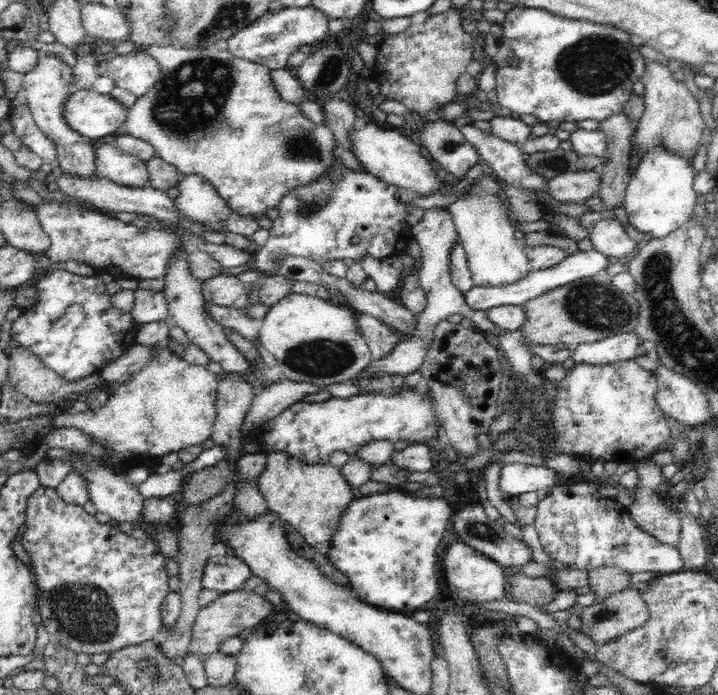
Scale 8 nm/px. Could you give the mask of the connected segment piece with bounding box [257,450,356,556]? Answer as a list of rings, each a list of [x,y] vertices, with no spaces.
[[[265,452],[266,466],[257,478],[258,491],[264,495],[266,504],[272,512],[279,514],[279,518],[284,522],[290,524],[298,533],[300,533],[308,545],[314,547],[316,553],[327,556],[329,553],[330,540],[334,537],[334,532],[341,526],[343,516],[346,508],[350,506],[350,502],[356,498],[354,488],[341,473],[341,469],[326,464],[310,464],[298,461],[297,458],[290,457],[289,454],[282,452]]]

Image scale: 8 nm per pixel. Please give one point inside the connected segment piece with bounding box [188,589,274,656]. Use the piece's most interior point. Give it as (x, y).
(228, 615)

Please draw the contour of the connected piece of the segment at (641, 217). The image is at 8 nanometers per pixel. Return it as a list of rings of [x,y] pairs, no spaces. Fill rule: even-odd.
[[[664,146],[650,152],[646,150],[625,192],[626,223],[642,233],[650,233],[654,239],[666,238],[694,215],[697,196],[693,189],[694,179],[694,168],[682,154],[670,152]]]

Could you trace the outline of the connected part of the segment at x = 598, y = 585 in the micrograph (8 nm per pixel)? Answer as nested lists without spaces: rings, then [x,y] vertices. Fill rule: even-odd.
[[[606,565],[589,570],[588,584],[590,592],[594,592],[594,602],[602,602],[611,594],[620,592],[630,586],[631,574],[618,566]]]

